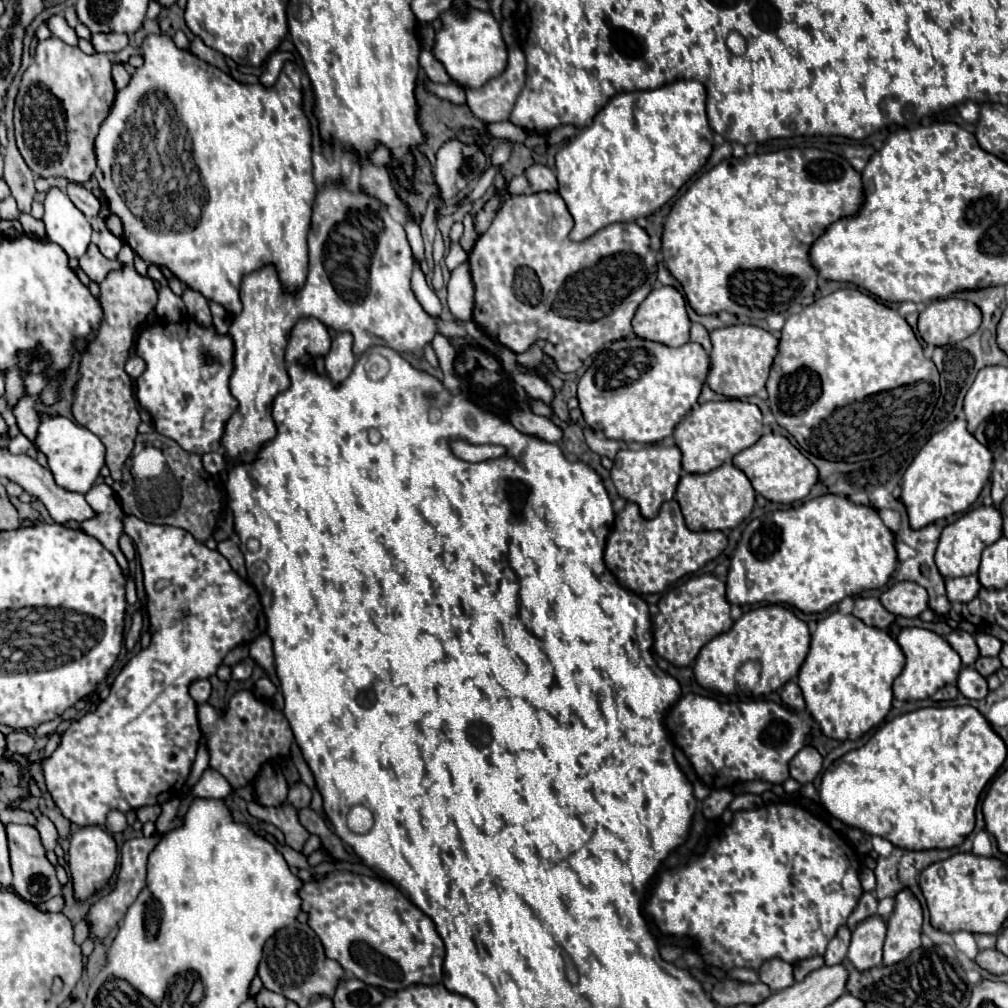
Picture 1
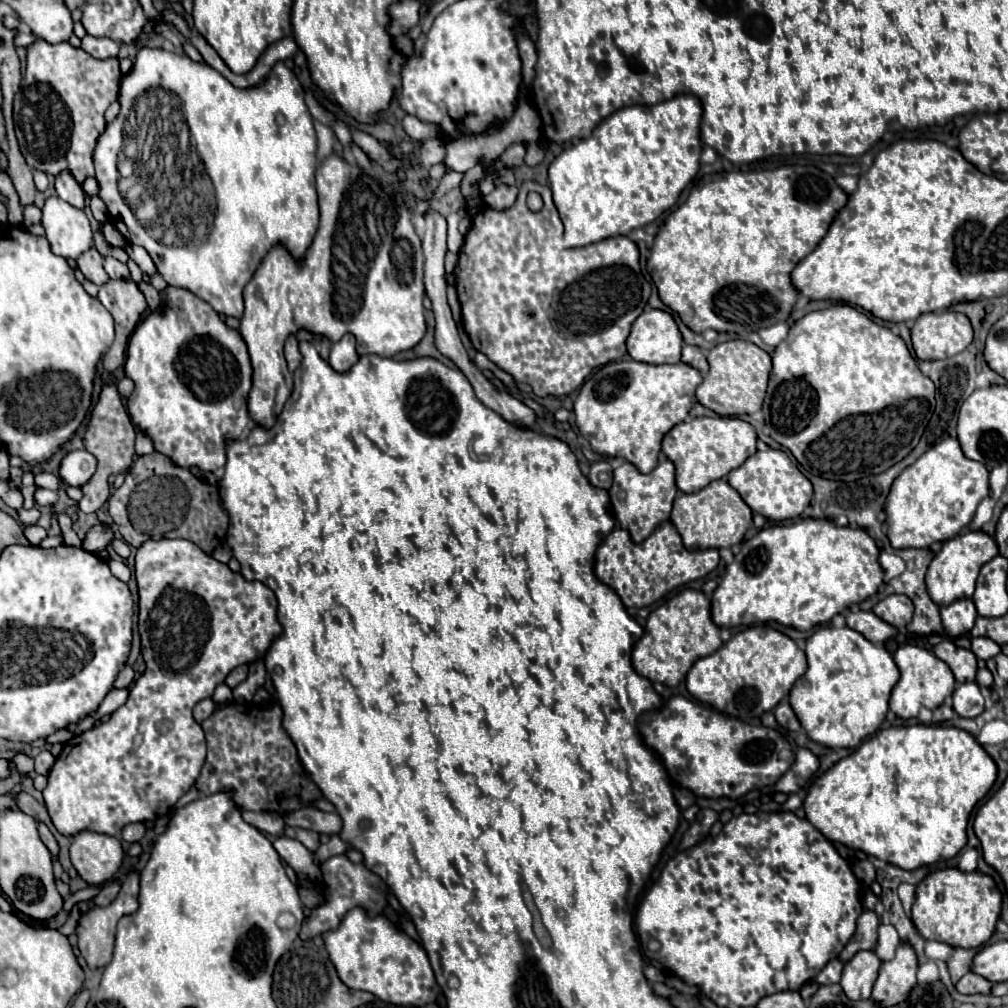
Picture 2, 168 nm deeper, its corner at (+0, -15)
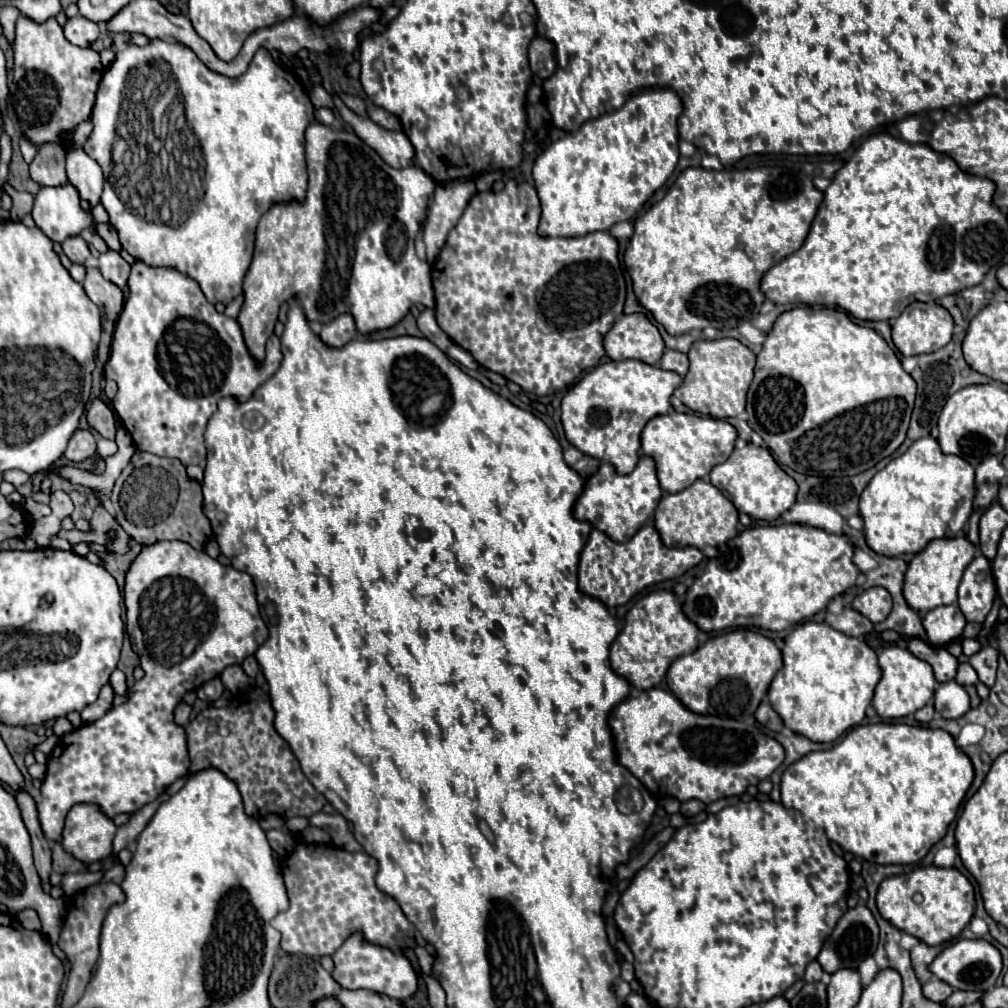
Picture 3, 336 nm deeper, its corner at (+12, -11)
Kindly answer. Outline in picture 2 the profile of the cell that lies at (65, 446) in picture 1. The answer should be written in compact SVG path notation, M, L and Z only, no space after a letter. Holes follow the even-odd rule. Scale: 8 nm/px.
M81 449L81 451L71 451L67 453L67 457L61 463L59 475L61 481L65 485L73 485L73 487L81 487L83 483L87 483L91 479L91 475L95 473L97 467L97 459L95 455L91 455L89 451Z

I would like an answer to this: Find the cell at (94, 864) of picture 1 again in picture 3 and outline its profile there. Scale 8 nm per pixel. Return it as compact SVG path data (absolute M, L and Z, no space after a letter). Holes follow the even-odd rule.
M75 805L65 821L63 849L83 863L103 861L111 855L117 827L95 805Z

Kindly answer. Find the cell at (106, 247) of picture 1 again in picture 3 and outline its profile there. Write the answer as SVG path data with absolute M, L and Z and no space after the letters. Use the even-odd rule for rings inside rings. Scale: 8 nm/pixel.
M109 249L107 253L99 255L99 271L103 273L105 279L109 279L117 287L125 289L129 273L131 273L131 265L119 253Z

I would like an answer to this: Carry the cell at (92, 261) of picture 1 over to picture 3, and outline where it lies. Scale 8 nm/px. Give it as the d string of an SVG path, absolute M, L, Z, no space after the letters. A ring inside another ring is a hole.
M77 235L77 237L71 237L63 243L63 253L77 265L85 265L85 261L91 257L89 253L89 247L87 243Z

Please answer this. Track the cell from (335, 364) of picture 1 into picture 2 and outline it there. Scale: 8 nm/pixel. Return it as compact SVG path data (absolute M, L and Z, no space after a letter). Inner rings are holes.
M347 333L341 341L333 343L331 355L329 355L329 363L333 369L347 371L351 365L357 363L357 359L359 359L359 355L355 351L355 337L351 333Z

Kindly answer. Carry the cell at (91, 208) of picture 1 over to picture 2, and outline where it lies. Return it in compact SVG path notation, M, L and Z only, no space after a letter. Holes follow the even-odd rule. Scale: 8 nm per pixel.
M61 171L55 177L55 191L61 199L65 199L67 203L83 209L85 207L85 193L81 189L81 185L75 181L71 171Z

